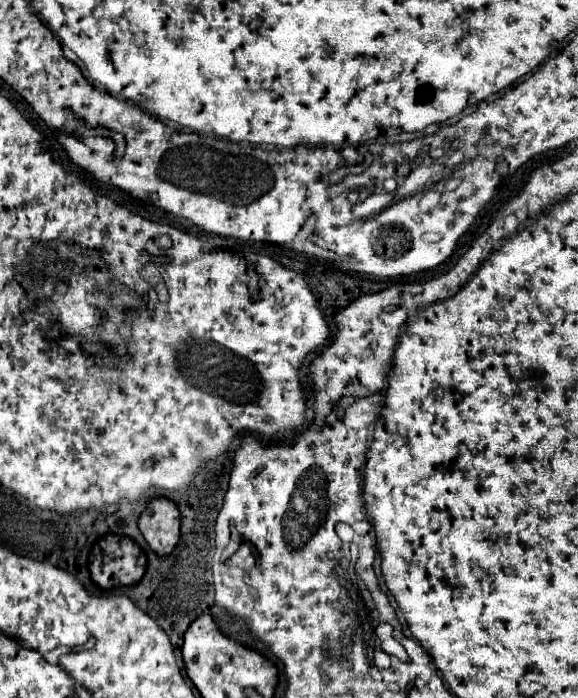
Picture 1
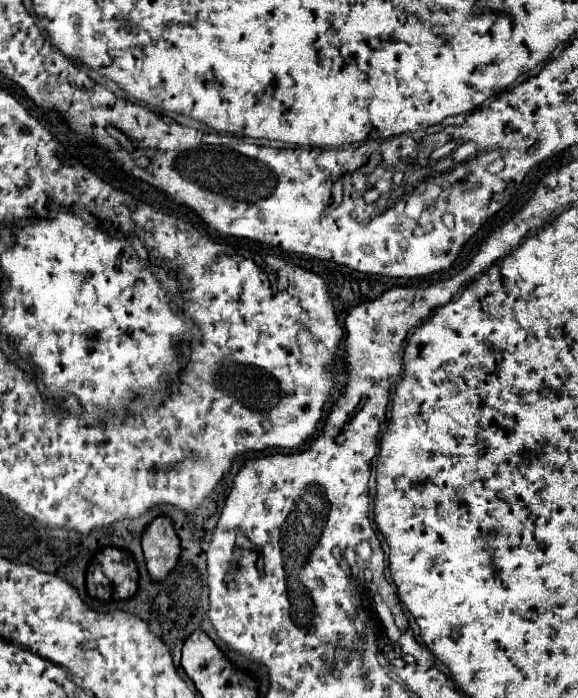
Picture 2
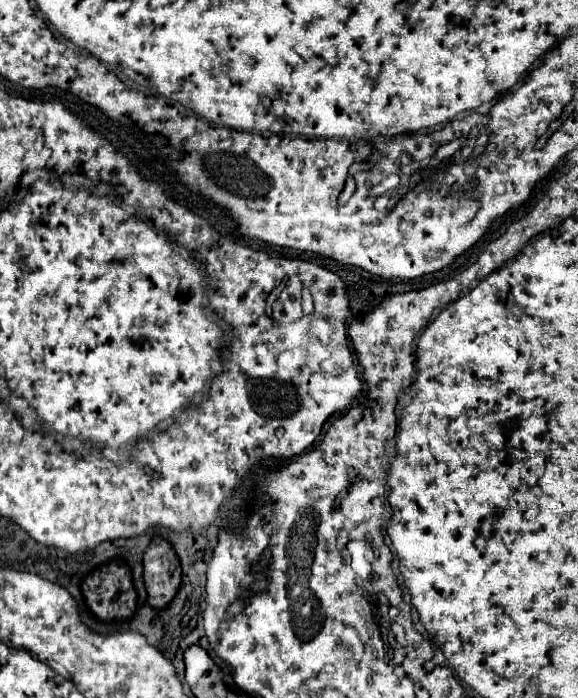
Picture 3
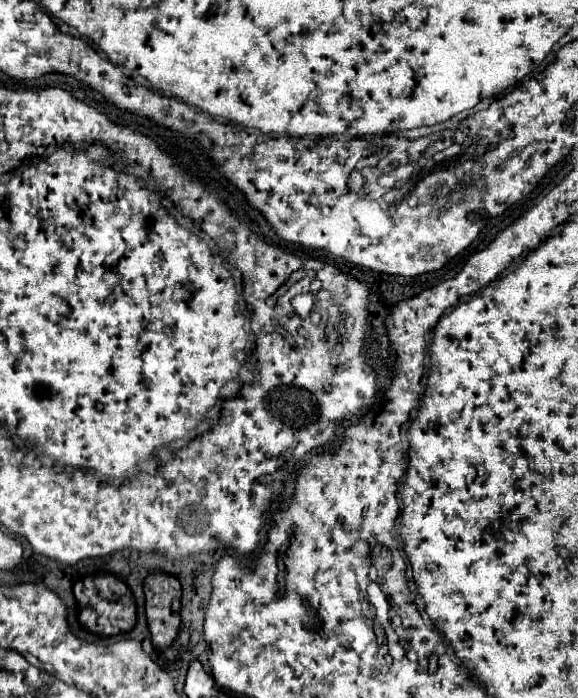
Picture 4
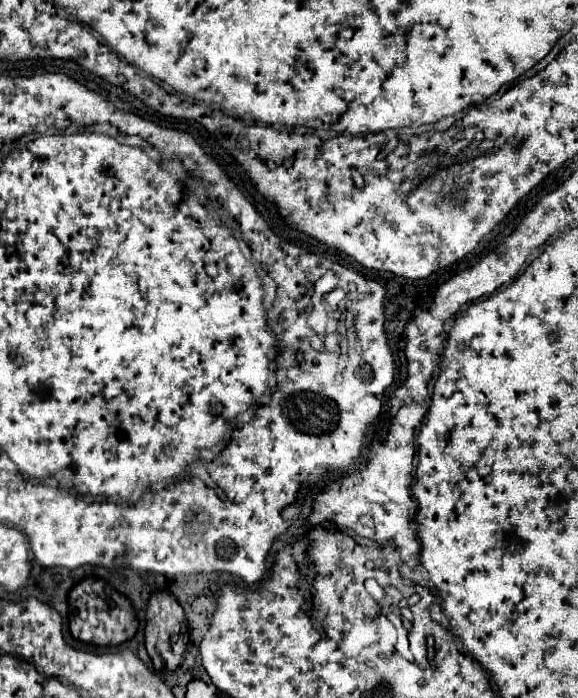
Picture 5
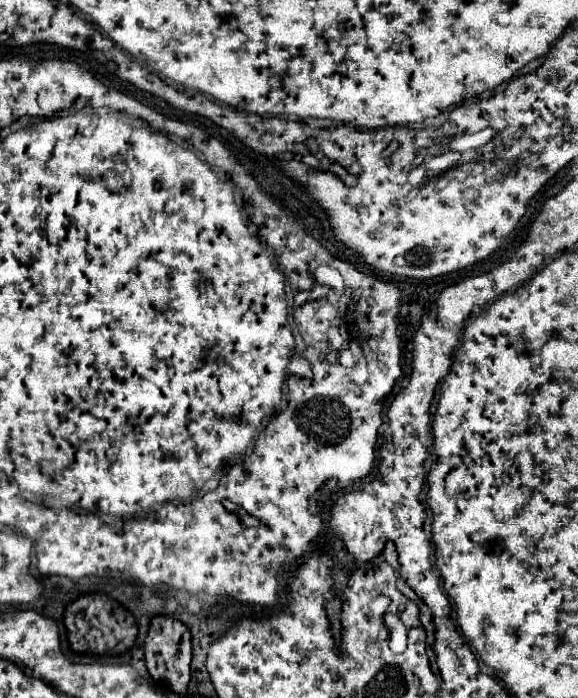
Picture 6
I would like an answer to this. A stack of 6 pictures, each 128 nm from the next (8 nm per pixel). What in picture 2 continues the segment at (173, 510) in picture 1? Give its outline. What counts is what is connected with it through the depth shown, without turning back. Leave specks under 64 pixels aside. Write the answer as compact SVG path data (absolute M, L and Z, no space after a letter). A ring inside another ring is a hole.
M158 516L142 534L142 550L148 574L154 582L162 582L178 564L180 540L170 518Z

